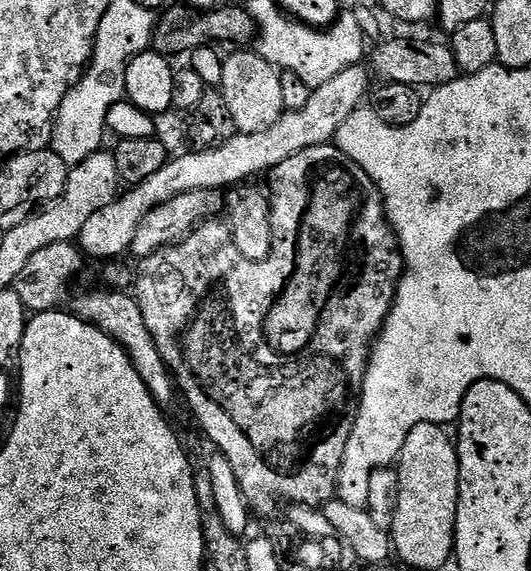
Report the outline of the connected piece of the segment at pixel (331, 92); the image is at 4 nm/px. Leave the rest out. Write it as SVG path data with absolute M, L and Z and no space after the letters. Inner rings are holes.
M358 66L335 74L331 82L323 82L323 86L312 89L307 106L286 111L285 115L279 118L279 122L275 122L275 126L267 130L243 132L215 148L192 150L193 152L185 152L182 156L174 155L163 166L163 170L158 170L156 174L151 174L151 178L132 185L126 196L124 193L112 204L103 206L103 210L98 210L83 225L79 237L79 247L82 253L89 258L95 256L101 260L100 262L111 262L116 258L121 258L124 252L128 253L132 249L135 242L135 230L139 230L139 222L143 222L143 218L147 218L147 214L151 214L155 206L179 194L187 194L191 190L211 192L232 189L242 182L252 181L249 179L259 175L260 172L262 174L272 172L275 166L279 166L279 162L287 162L291 154L299 154L299 150L307 150L307 146L330 143L336 137L339 126L343 126L343 122L351 118L351 114L356 112L364 101L361 99L364 96L366 99L370 91L370 69L366 68Z

